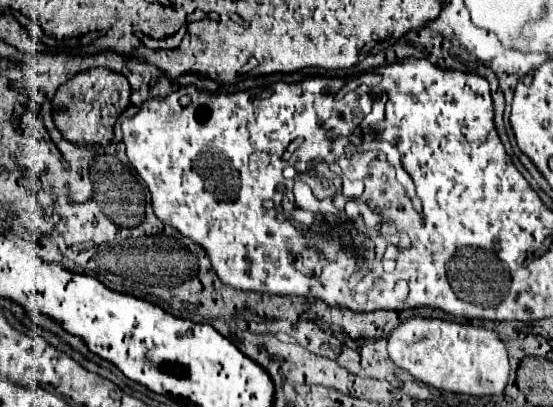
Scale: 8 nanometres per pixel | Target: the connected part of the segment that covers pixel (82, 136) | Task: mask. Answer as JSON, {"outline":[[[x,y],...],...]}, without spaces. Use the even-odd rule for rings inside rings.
{"outline":[[[92,68],[80,72],[62,84],[52,100],[54,124],[64,138],[76,144],[108,144],[112,140],[112,128],[120,112],[130,104],[130,84],[128,80],[106,68]]]}

